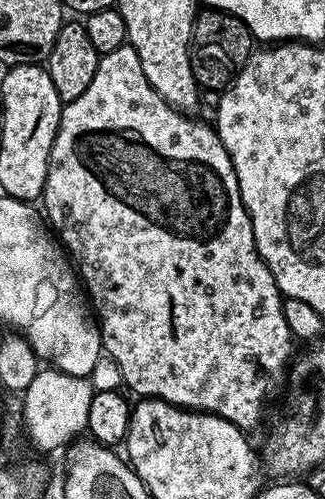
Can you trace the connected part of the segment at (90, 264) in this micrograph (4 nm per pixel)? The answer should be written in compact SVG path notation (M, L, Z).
M131 44L117 47L117 51L102 54L97 75L93 75L93 83L89 83L88 89L78 99L68 101L62 106L59 130L51 148L41 209L43 205L42 212L54 236L77 266L77 276L89 298L90 308L103 335L103 353L115 360L124 383L133 392L139 393L135 395L143 399L164 401L176 405L179 409L212 413L241 430L251 431L263 417L263 400L266 399L267 392L274 387L275 380L282 373L284 376L288 372L289 362L293 357L293 336L289 324L285 321L285 315L282 314L284 298L255 246L253 227L243 205L241 191L237 187L233 163L214 128L210 124L202 125L199 121L191 120L195 119L180 113L169 103L165 103L165 99L161 99L157 91L153 91L153 87L145 79L145 71L141 69L137 51Z

